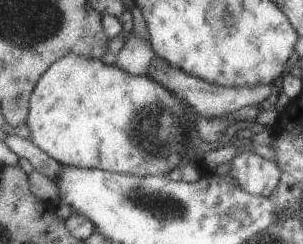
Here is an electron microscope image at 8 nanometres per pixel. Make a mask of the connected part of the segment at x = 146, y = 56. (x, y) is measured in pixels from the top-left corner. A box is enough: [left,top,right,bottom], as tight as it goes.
[115,34,155,76]

